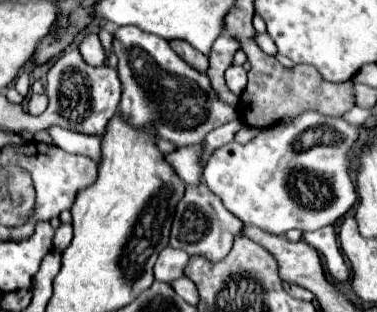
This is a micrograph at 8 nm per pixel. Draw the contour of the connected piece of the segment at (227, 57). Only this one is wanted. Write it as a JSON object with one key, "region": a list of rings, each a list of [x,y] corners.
{"region":[[[221,35],[217,43],[213,43],[209,53],[209,63],[211,63],[207,69],[209,81],[213,83],[213,91],[217,91],[217,97],[229,105],[237,105],[239,97],[227,89],[223,73],[233,63],[233,55],[239,49],[241,49],[241,43],[237,43],[237,39],[233,39],[231,35]]]}

